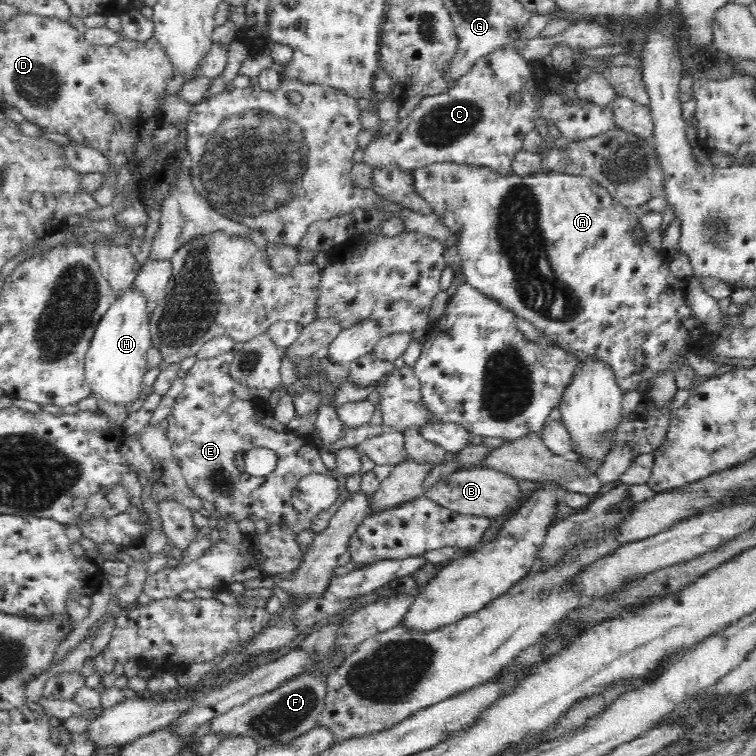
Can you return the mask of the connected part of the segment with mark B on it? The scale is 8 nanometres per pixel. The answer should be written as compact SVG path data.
M482 467L474 470L457 470L450 474L448 478L444 478L442 482L438 482L436 486L432 486L422 496L434 500L437 504L443 505L444 508L464 515L496 518L496 516L504 514L508 508L518 506L528 495L522 492L518 479L508 473Z

